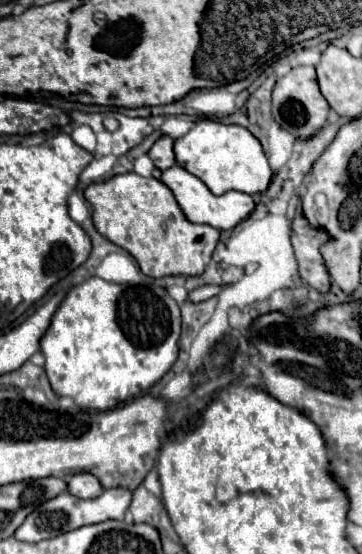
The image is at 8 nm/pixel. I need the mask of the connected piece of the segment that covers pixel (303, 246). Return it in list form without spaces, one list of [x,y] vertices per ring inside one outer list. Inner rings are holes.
[[[297,204],[295,218],[291,224],[291,242],[295,250],[295,260],[297,260],[297,272],[299,272],[299,278],[309,288],[315,288],[319,294],[327,294],[331,290],[331,276],[319,252],[319,248],[329,238],[331,236],[323,228],[315,228],[305,220],[301,206]]]

